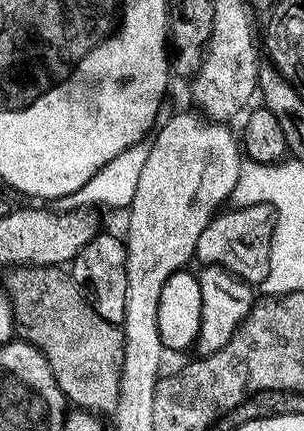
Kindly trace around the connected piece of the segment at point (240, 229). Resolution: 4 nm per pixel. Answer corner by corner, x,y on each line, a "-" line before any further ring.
244,205
219,212
208,227
200,231
195,247
197,260
202,260
203,266
219,265
221,269
227,269
232,276
247,281
251,287
261,286
263,279
271,274
270,252
277,218
270,205

